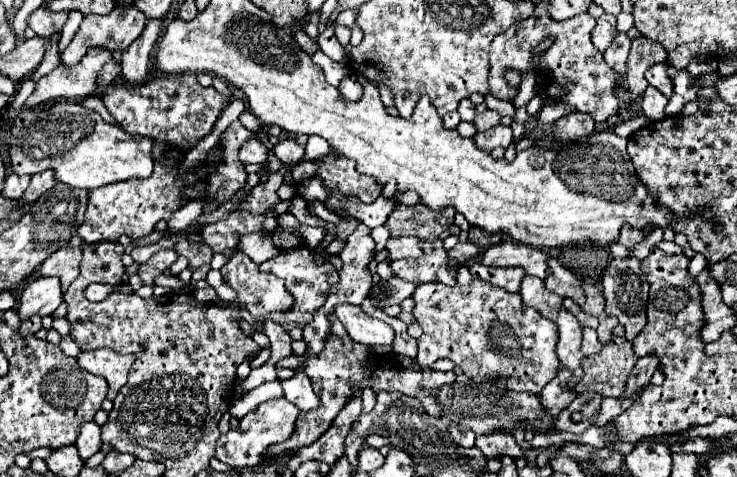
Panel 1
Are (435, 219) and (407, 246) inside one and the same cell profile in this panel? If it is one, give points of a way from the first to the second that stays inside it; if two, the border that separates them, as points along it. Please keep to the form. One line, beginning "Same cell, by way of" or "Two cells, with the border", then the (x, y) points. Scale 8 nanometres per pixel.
Two cells, with the border (391, 237), (400, 238), (403, 236), (416, 236), (417, 238), (423, 239), (424, 241)

